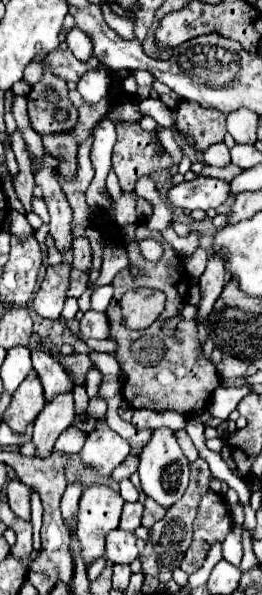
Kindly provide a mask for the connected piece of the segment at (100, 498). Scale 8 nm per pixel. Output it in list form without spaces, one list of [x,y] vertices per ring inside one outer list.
[[[94,484],[84,490],[80,498],[76,538],[86,566],[104,556],[106,534],[118,528],[122,506],[122,496],[104,484]]]

